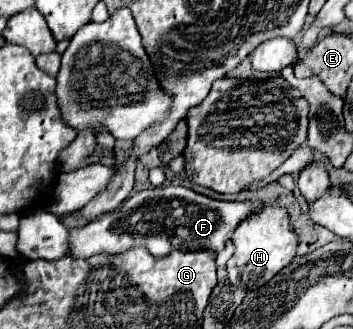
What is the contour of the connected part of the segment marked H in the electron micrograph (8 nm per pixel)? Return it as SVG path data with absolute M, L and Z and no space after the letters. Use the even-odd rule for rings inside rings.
M264 204L246 222L240 222L232 234L236 252L228 260L228 280L232 286L242 290L256 290L276 276L296 256L298 240L290 228L290 214L278 204Z

